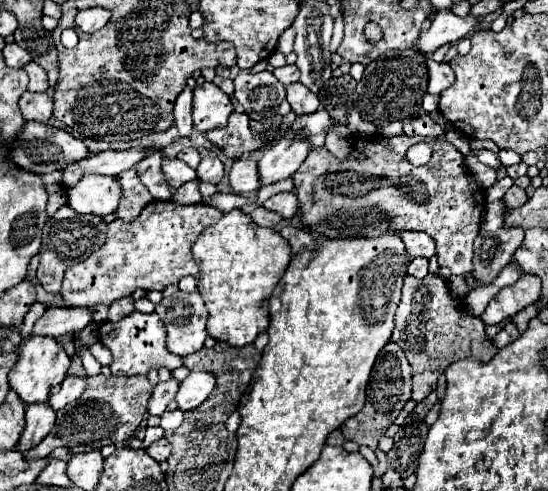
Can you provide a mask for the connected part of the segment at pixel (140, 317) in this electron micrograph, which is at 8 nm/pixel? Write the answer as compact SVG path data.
M133 312L131 316L119 320L117 324L111 324L115 328L115 336L99 336L101 342L111 350L113 354L113 368L111 372L115 376L133 376L133 374L147 374L151 368L169 368L175 370L183 364L183 358L177 354L171 354L165 348L165 324L159 320L155 312L151 314L139 314Z

